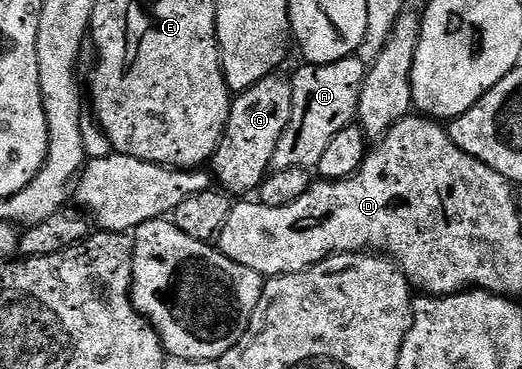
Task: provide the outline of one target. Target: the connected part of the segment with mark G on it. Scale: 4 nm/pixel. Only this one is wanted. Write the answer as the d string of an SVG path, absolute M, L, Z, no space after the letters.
M271 75L260 79L254 86L239 92L230 102L230 114L222 141L212 158L212 177L227 194L250 195L271 172L272 155L276 155L276 143L288 127L292 115L292 87L284 76Z

